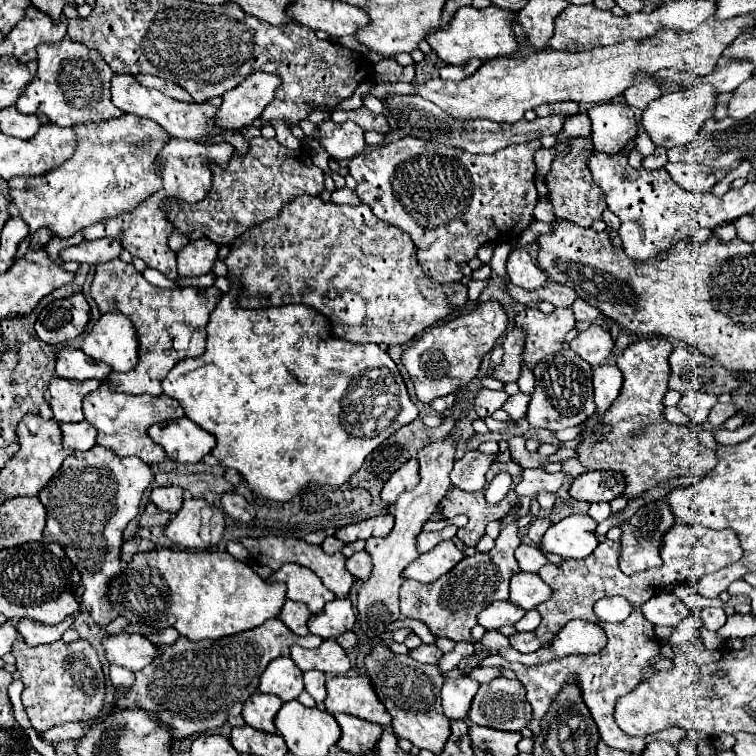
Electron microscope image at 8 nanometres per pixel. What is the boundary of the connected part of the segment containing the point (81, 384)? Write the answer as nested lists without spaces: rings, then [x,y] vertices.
[[[52,379],[50,383],[50,409],[58,423],[78,423],[84,421],[82,399],[98,389],[100,381],[64,381]]]

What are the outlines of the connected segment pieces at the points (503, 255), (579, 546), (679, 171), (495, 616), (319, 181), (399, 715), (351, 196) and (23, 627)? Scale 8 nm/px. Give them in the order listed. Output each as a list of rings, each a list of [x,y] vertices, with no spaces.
[[[508,242],[504,243],[496,243],[495,246],[502,246],[502,247],[495,247],[494,248],[494,255],[492,257],[492,269],[495,270],[497,275],[500,277],[504,277],[506,275],[505,264],[508,258],[508,254],[511,251],[511,245]]]
[[[570,515],[566,519],[562,519],[560,523],[552,525],[544,533],[540,549],[546,551],[546,553],[556,553],[562,559],[586,559],[596,549],[596,545],[598,545],[594,529],[596,529],[596,521],[590,515]]]
[[[668,163],[666,169],[678,185],[690,191],[712,191],[716,185],[714,171],[700,163]]]
[[[494,601],[478,615],[478,623],[486,629],[496,629],[502,625],[514,625],[518,619],[524,617],[524,613],[526,611],[512,601]]]
[[[254,137],[250,139],[250,149],[246,157],[232,155],[230,165],[226,169],[214,167],[214,183],[210,193],[198,203],[180,203],[172,201],[172,197],[162,199],[160,209],[166,213],[168,221],[180,233],[202,231],[206,239],[216,245],[232,245],[240,233],[250,229],[252,225],[266,221],[296,195],[320,195],[324,191],[324,171],[312,163],[312,155],[308,149],[290,151],[276,143],[276,139]]]
[[[454,433],[446,437],[444,441],[436,441],[436,445],[428,445],[418,453],[420,463],[420,483],[408,491],[402,493],[396,501],[396,525],[392,533],[384,539],[370,537],[366,541],[366,553],[372,557],[372,575],[368,581],[360,585],[358,591],[358,621],[354,625],[354,633],[358,637],[356,647],[360,653],[366,653],[364,657],[364,673],[368,675],[378,699],[384,703],[386,711],[392,715],[392,729],[396,737],[408,739],[414,747],[428,749],[434,755],[438,755],[448,737],[450,737],[450,721],[444,717],[440,709],[440,689],[444,683],[444,677],[434,665],[424,665],[408,655],[394,655],[390,647],[382,641],[386,629],[390,623],[398,621],[400,609],[398,609],[398,589],[404,581],[402,571],[408,563],[412,563],[420,553],[416,549],[416,537],[422,531],[422,525],[432,517],[436,511],[440,499],[450,487],[450,471],[454,463]]]
[[[348,187],[336,189],[332,193],[330,200],[336,204],[349,204],[352,206],[357,206],[361,203],[355,191]]]
[[[22,619],[16,623],[16,631],[20,635],[20,639],[30,645],[30,647],[36,647],[36,645],[46,645],[46,643],[54,643],[62,637],[62,633],[66,629],[70,629],[74,619],[64,619],[60,621],[58,625],[44,625],[44,623],[38,623],[38,621],[28,621],[28,619]]]

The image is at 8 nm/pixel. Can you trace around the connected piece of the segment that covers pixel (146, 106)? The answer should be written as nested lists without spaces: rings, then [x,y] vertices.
[[[116,75],[112,79],[112,101],[120,111],[134,113],[138,117],[148,117],[148,119],[160,123],[172,137],[180,137],[180,139],[214,139],[220,135],[234,135],[234,133],[240,133],[244,137],[248,133],[248,127],[226,129],[226,127],[216,125],[214,119],[216,119],[218,107],[212,107],[210,103],[174,101],[156,89],[144,89],[142,85],[136,85],[136,79],[132,75]]]

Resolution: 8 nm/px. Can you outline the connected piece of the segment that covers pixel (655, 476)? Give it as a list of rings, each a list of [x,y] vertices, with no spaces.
[[[664,337],[642,339],[626,347],[616,361],[624,375],[620,395],[604,413],[588,417],[580,433],[582,441],[576,449],[576,459],[588,471],[600,469],[624,473],[626,489],[622,491],[622,497],[626,499],[640,497],[644,491],[672,477],[706,475],[718,463],[716,453],[704,447],[690,427],[674,425],[664,419],[662,399],[668,391],[670,353],[672,343]]]

